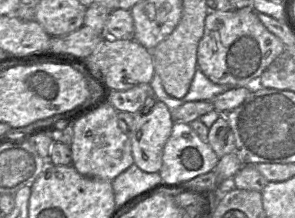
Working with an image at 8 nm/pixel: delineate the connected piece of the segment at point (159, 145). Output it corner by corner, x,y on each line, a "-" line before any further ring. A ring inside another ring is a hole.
161,101
134,115
130,133
134,164
146,173
159,173
163,148
169,139
173,122
171,111

